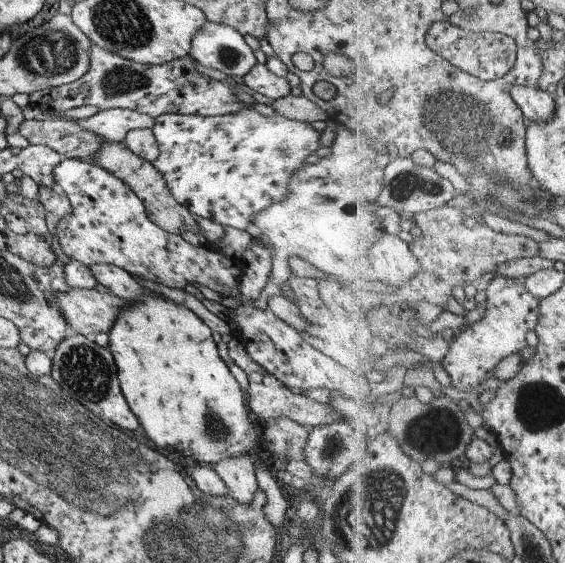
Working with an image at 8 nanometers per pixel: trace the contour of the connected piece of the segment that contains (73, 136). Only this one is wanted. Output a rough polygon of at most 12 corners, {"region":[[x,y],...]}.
{"region":[[23,119],[18,133],[67,158],[94,162],[105,141],[73,120]]}

